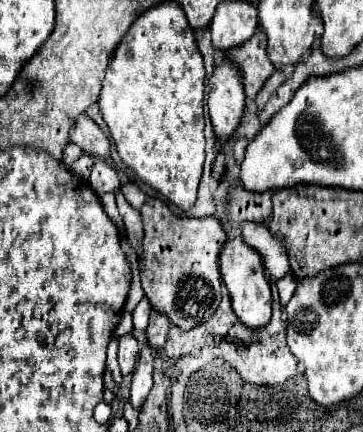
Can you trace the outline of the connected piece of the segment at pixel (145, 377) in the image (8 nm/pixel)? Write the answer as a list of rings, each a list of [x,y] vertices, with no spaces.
[[[143,345],[137,369],[133,373],[133,383],[131,383],[131,405],[133,405],[133,409],[141,409],[141,405],[145,403],[145,399],[147,399],[151,387],[153,387],[151,373],[153,373],[151,347]]]

